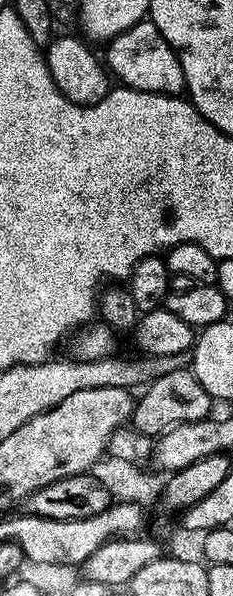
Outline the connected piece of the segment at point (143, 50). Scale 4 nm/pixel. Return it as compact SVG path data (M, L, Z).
M151 20L136 22L127 32L119 32L104 47L103 61L112 77L117 78L122 87L152 94L168 94L177 96L185 90L183 64L179 64L179 56L163 40L163 32L155 28Z

